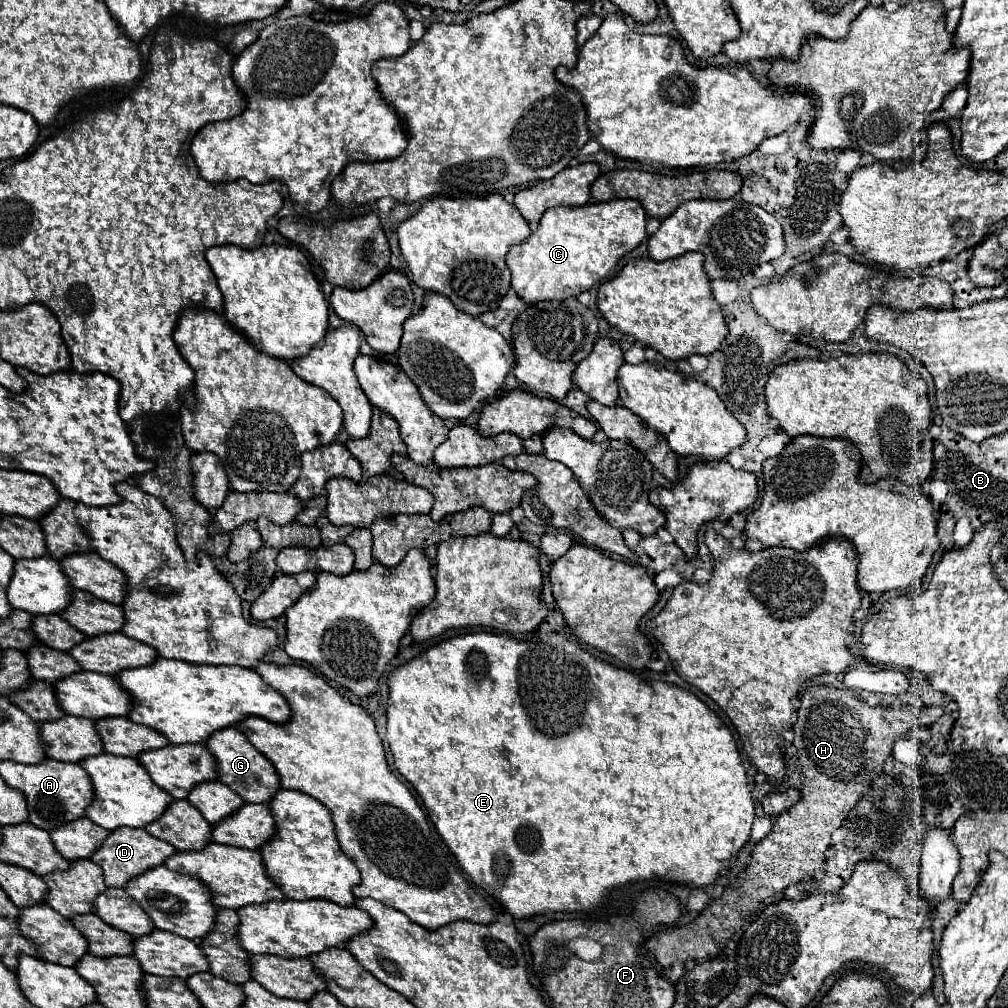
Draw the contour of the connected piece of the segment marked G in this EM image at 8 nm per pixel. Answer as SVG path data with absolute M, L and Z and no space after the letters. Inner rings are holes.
M225 727L213 733L213 737L209 737L209 741L205 743L207 751L215 757L217 767L217 779L221 783L225 783L227 787L231 787L239 797L243 797L243 801L251 801L251 803L267 803L279 789L279 777L275 773L275 767L271 765L269 759L265 759L251 743L249 739L239 733L235 727Z

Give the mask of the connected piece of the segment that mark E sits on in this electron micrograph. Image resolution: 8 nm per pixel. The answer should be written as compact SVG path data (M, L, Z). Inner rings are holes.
M467 633L445 639L429 647L421 657L397 667L387 683L387 741L395 769L419 793L437 833L451 849L461 869L515 919L529 919L547 911L593 911L607 903L611 889L637 881L663 879L693 889L707 887L717 879L719 871L729 869L737 861L737 853L751 837L755 819L753 799L737 743L727 725L693 693L661 681L647 683L625 669L591 657L573 639L543 633L539 641L517 641L501 633Z

